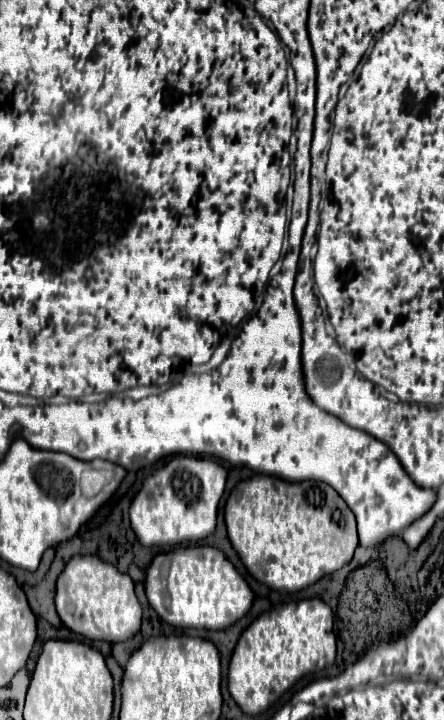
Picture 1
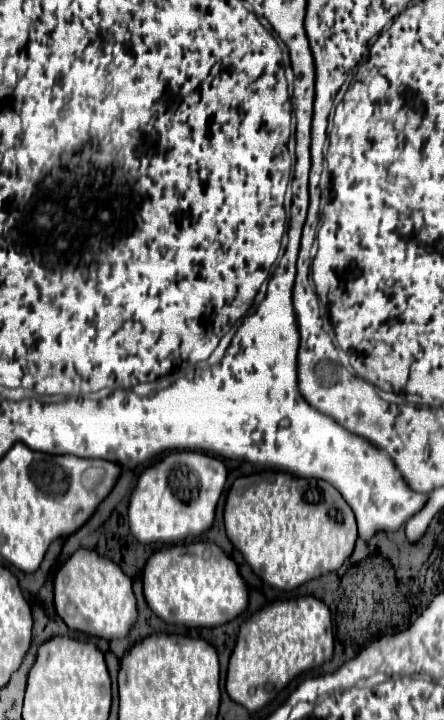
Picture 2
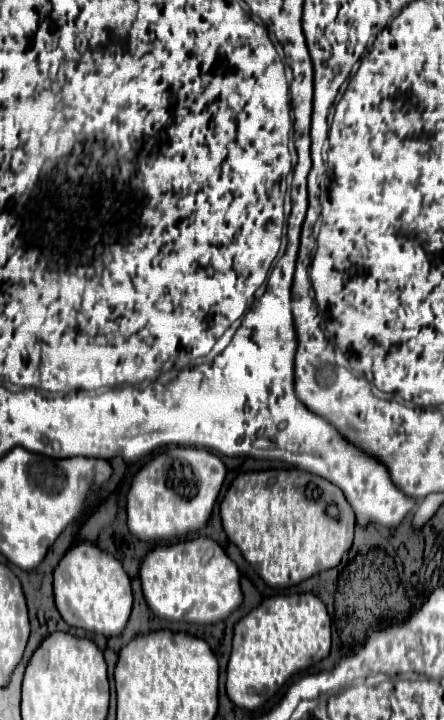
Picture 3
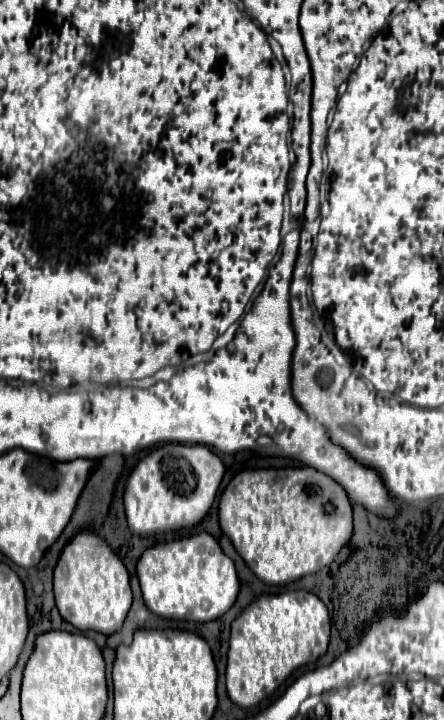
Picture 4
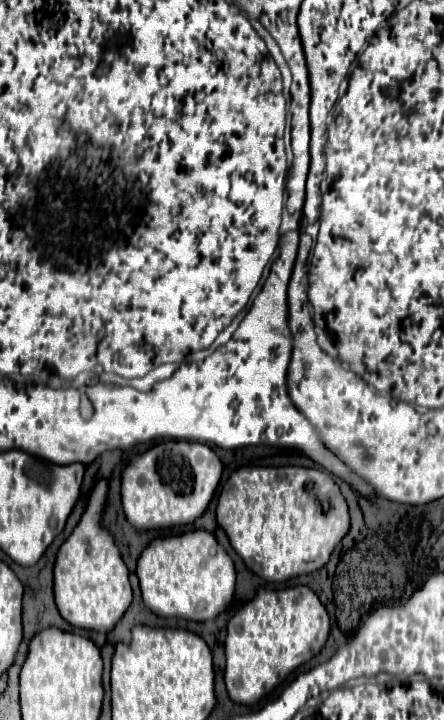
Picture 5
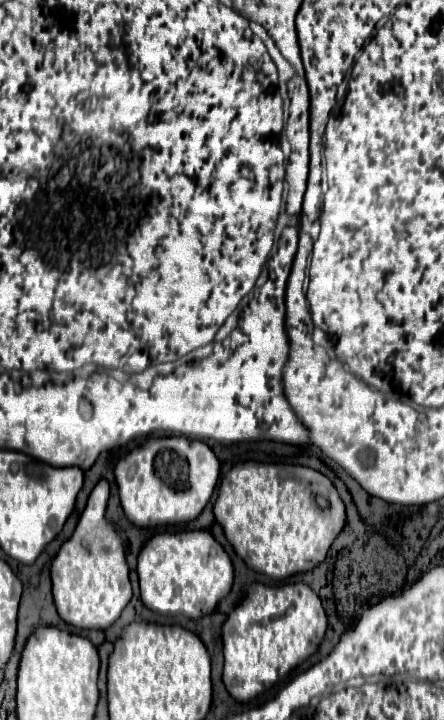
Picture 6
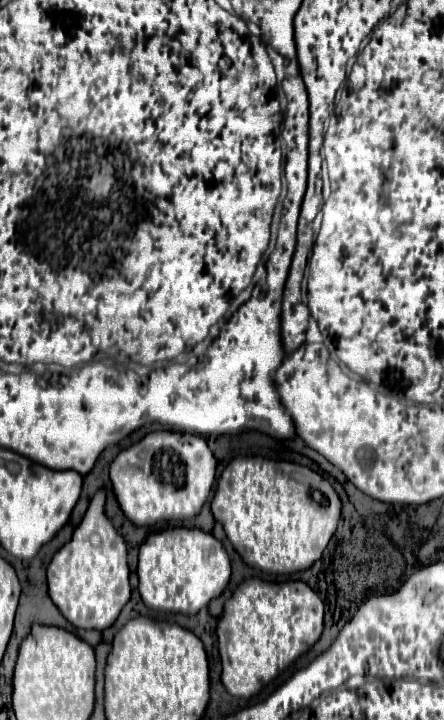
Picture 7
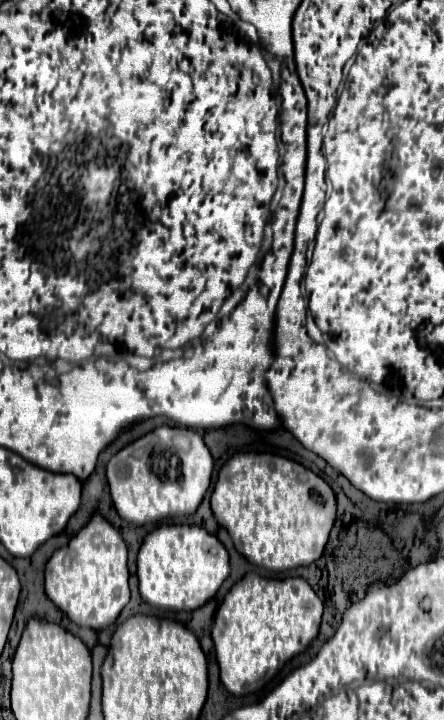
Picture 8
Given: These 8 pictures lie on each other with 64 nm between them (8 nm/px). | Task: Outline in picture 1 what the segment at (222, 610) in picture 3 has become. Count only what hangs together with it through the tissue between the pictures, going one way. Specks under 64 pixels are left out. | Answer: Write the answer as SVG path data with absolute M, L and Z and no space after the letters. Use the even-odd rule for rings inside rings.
M212 546L178 548L168 554L158 554L146 570L146 596L164 622L180 628L206 630L224 630L236 624L254 602L248 582Z

